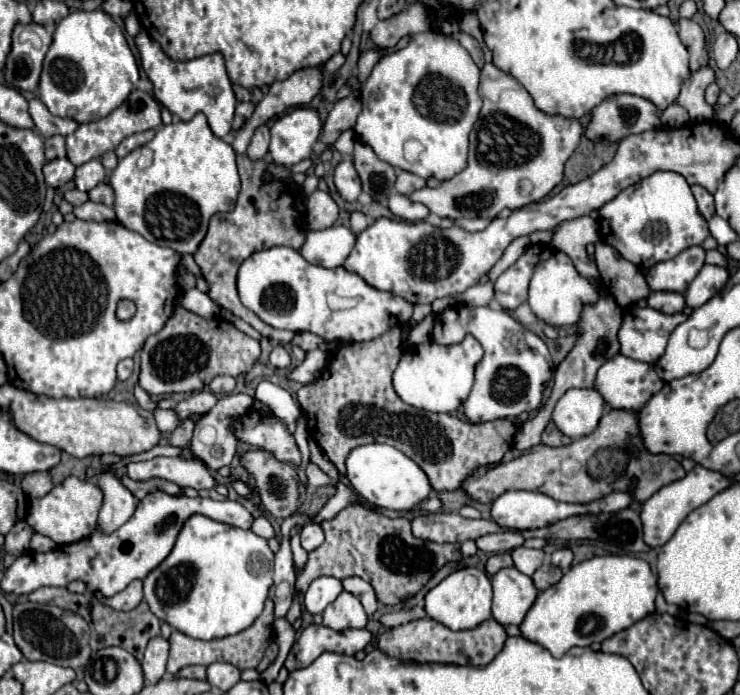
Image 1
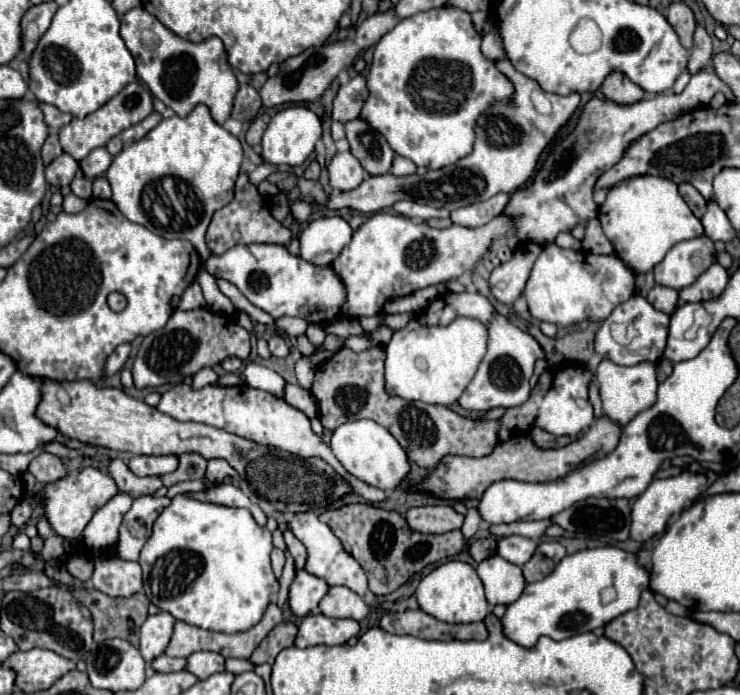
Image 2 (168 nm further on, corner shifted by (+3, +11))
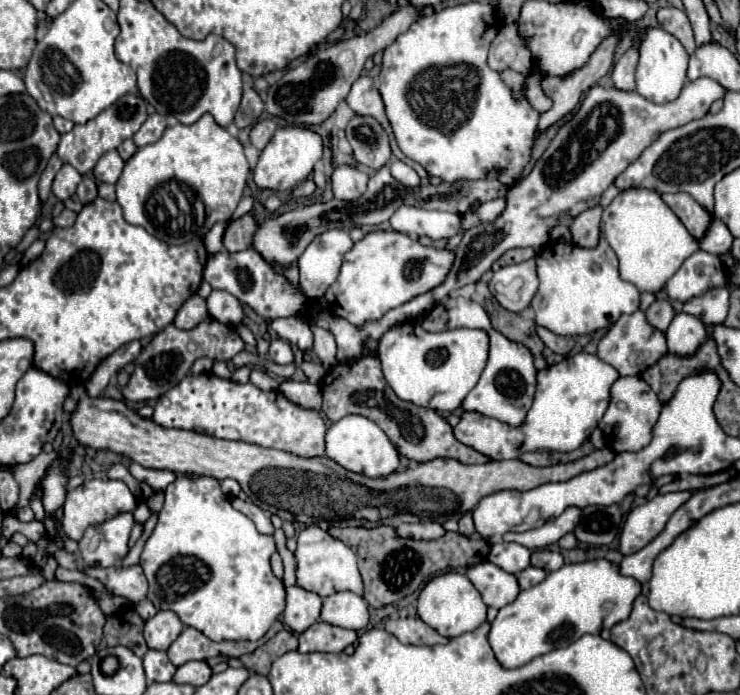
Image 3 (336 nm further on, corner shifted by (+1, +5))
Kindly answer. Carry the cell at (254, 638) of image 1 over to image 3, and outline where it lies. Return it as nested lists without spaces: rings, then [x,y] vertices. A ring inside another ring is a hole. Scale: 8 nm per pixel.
[[[277,620],[269,632],[261,638],[261,640],[255,640],[255,642],[213,642],[209,640],[203,632],[195,630],[195,628],[185,628],[179,638],[169,646],[167,654],[169,654],[169,660],[175,664],[175,666],[181,666],[185,662],[191,662],[191,660],[207,660],[207,658],[213,658],[213,656],[227,656],[227,658],[239,658],[243,654],[249,654],[253,652],[255,648],[263,646],[269,638],[273,638],[279,630],[283,628],[283,624]]]

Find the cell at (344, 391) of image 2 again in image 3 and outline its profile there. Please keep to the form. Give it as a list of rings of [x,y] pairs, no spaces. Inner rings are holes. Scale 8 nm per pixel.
[[[365,354],[359,360],[353,360],[353,364],[351,362],[337,364],[327,372],[327,376],[323,378],[323,408],[321,410],[331,422],[337,422],[349,414],[359,414],[373,420],[389,436],[393,446],[397,446],[399,454],[415,462],[429,462],[435,458],[453,458],[453,460],[459,460],[461,464],[489,462],[489,458],[485,458],[477,450],[463,446],[453,436],[453,428],[435,410],[421,408],[421,406],[401,400],[385,382],[383,372],[381,372],[381,362],[373,354]]]

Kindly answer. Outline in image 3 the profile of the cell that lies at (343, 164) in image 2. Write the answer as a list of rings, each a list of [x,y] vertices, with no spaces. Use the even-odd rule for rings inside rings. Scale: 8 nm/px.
[[[337,166],[333,170],[333,176],[331,176],[333,194],[335,194],[337,200],[351,202],[351,200],[365,194],[367,180],[369,180],[367,174],[353,168],[353,166]]]

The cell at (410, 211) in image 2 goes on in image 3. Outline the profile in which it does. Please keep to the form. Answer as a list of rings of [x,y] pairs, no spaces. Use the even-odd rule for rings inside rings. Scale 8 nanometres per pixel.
[[[399,206],[391,216],[395,232],[411,236],[429,236],[433,240],[451,238],[461,232],[461,216],[443,210],[425,210],[417,206]]]

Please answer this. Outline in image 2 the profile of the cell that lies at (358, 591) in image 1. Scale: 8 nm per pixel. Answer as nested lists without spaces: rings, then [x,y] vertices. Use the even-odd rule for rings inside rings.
[[[315,512],[295,514],[293,520],[289,522],[289,528],[305,544],[305,548],[309,552],[309,558],[307,558],[307,564],[305,564],[307,572],[313,572],[315,576],[325,578],[329,586],[347,586],[347,588],[351,588],[359,596],[367,594],[367,576],[365,576],[363,568],[357,564],[357,560],[353,560],[353,556],[349,556],[341,548],[341,542],[333,536],[333,532],[329,530],[329,526],[323,524],[317,518]]]

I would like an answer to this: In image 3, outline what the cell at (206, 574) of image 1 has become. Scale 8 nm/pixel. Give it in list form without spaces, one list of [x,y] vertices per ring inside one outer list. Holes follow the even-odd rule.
[[[179,474],[175,482],[171,482],[165,490],[165,504],[159,512],[159,520],[157,520],[157,526],[151,534],[151,538],[147,540],[145,548],[143,548],[143,554],[141,554],[141,568],[149,580],[149,594],[147,598],[153,602],[153,606],[157,610],[173,610],[181,622],[185,626],[191,626],[191,628],[197,628],[199,632],[203,632],[207,638],[215,640],[215,642],[221,642],[221,640],[259,640],[269,628],[271,624],[281,616],[281,612],[285,610],[285,586],[279,578],[273,576],[271,572],[271,566],[269,566],[269,558],[271,554],[275,552],[275,540],[273,536],[265,536],[265,534],[259,534],[255,530],[255,524],[245,516],[241,514],[239,510],[235,510],[231,506],[231,500],[229,496],[225,496],[221,492],[221,486],[219,486],[219,480],[215,478],[207,478],[207,476],[185,476],[185,474]]]

